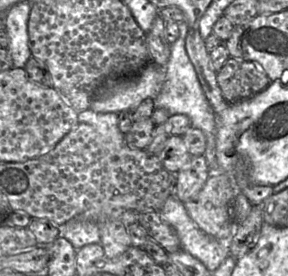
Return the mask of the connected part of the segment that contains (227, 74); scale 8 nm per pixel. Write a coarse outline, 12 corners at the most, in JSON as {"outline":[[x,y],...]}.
{"outline":[[232,57],[217,72],[229,104],[271,82],[258,64]]}

